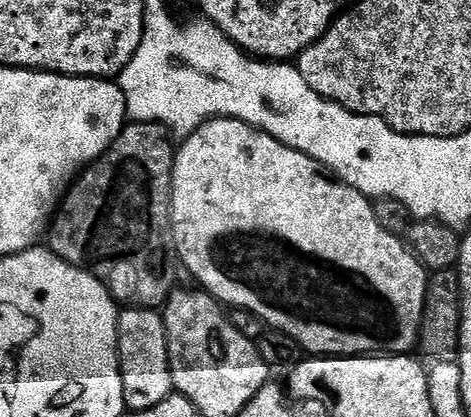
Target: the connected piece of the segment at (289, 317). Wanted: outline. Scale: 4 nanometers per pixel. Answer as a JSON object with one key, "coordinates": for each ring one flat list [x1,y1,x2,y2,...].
{"coordinates":[[210,120,200,125,189,138,181,141,174,158,174,197,172,198,172,226,177,259,199,280,219,304,231,309,252,310,275,332,292,334,300,342,303,353,314,358,323,356,373,356,389,354,400,356,413,353,419,347,422,334,422,315,426,305,428,270,399,237,388,234,380,222,376,222,371,197,355,188,349,188,337,176,329,173,320,162,297,152,284,142,272,138,259,128,248,126,239,120]]}

